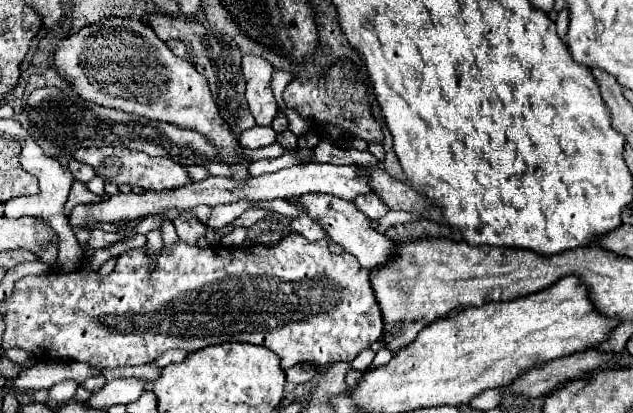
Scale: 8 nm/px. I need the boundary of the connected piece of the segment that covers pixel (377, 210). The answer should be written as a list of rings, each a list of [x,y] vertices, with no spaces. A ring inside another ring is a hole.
[[[367,194],[367,196],[359,196],[359,200],[355,200],[355,206],[363,212],[363,214],[367,214],[367,216],[371,216],[371,220],[377,220],[377,218],[383,218],[387,212],[389,212],[389,208],[387,208],[387,204],[377,196],[377,194]]]

